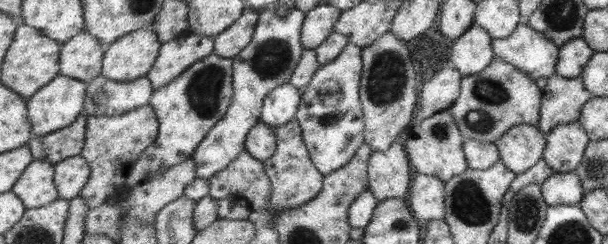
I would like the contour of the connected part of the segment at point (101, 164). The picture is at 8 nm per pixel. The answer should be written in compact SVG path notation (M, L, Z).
M146 105L124 112L120 116L87 116L88 132L84 151L80 154L92 166L92 176L80 193L89 204L96 208L105 204L107 197L120 197L120 191L129 188L128 177L141 153L145 151L160 135L160 121L156 111Z

